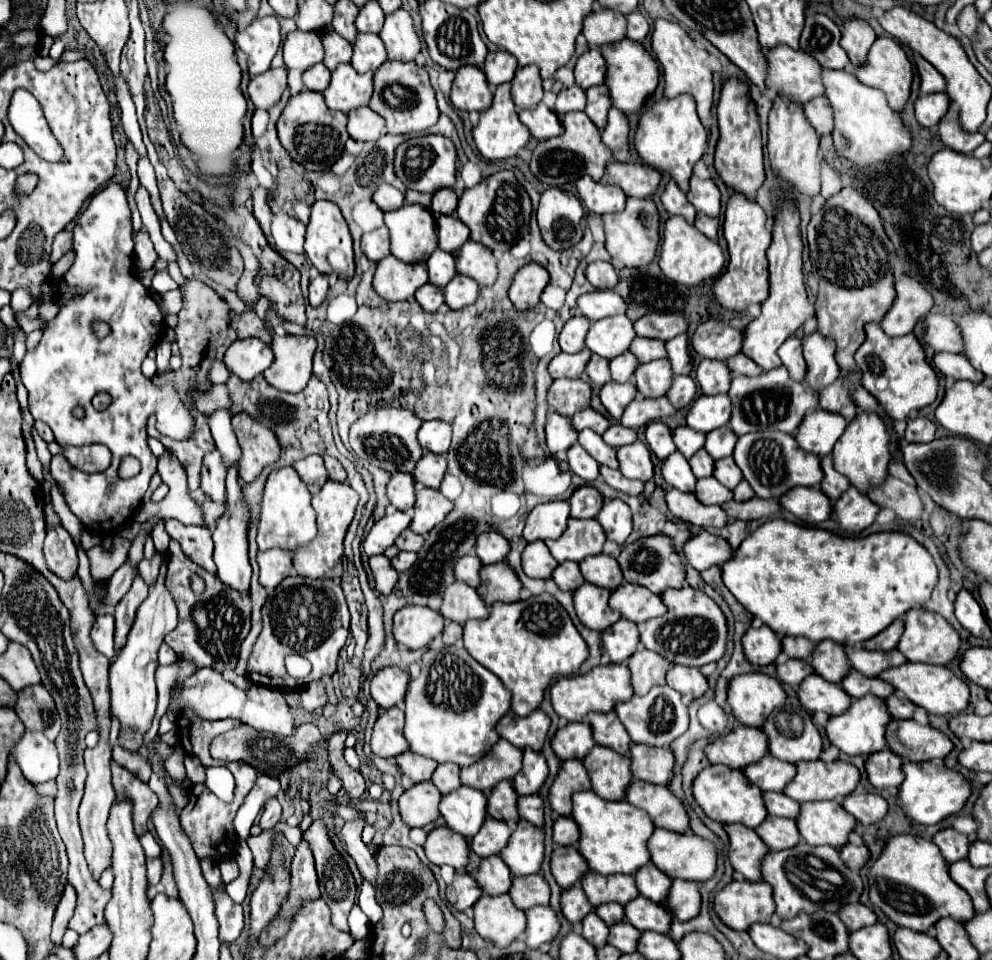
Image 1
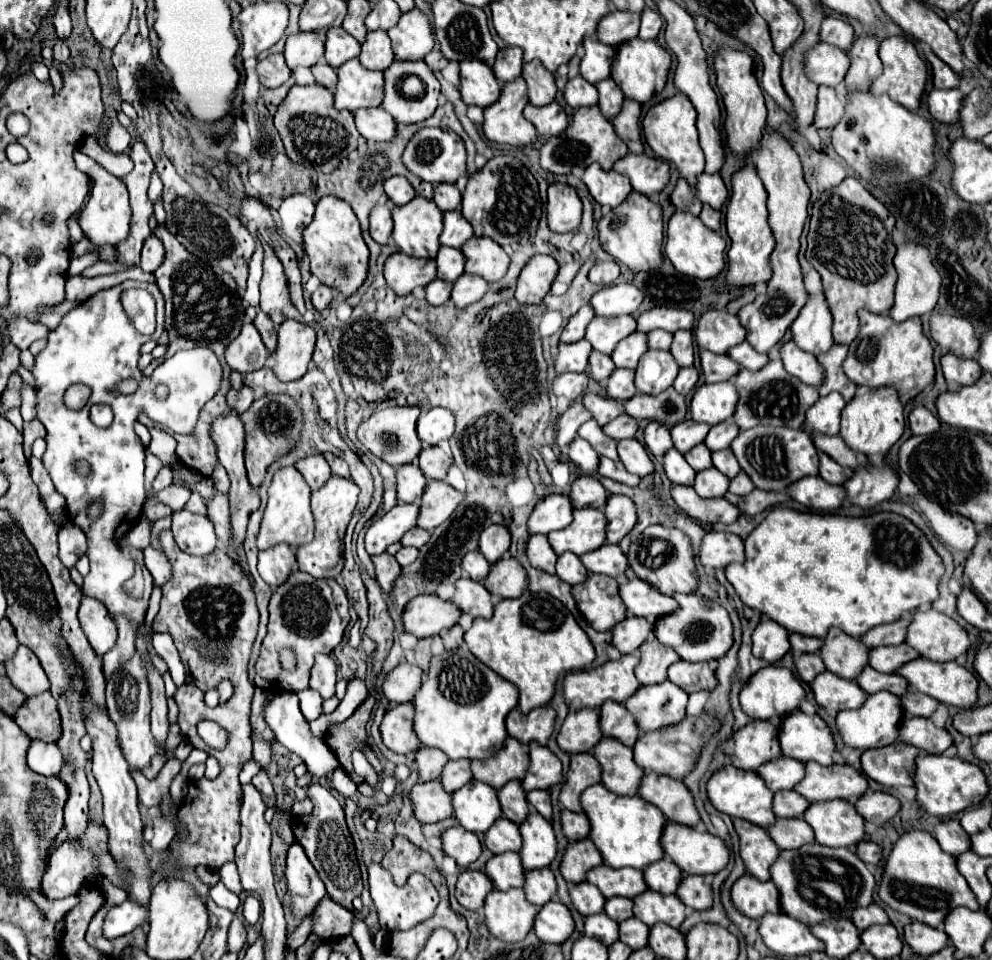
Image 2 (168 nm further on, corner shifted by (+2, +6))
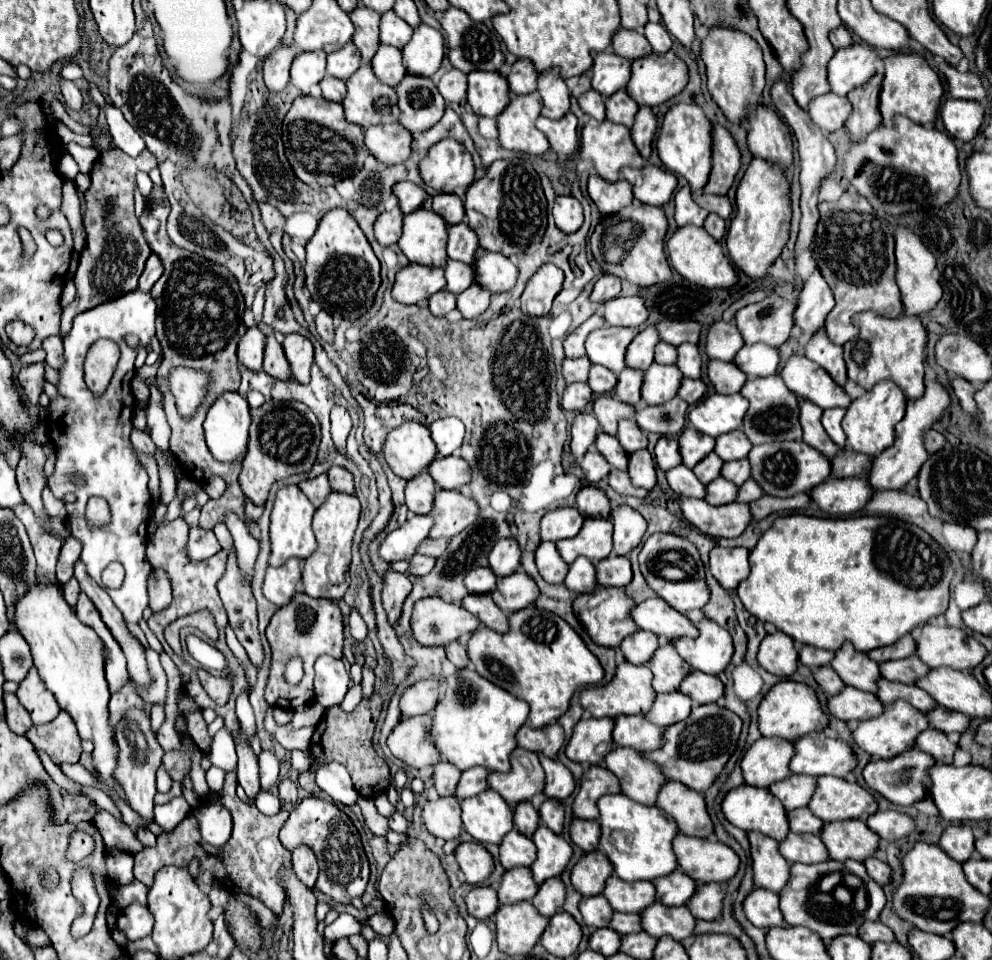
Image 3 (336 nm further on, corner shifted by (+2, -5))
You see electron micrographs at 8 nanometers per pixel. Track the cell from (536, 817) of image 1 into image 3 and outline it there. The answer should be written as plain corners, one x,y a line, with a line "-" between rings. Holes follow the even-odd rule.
548,798
544,800
544,804
540,806
540,818
542,822
556,834
562,832
562,824
564,824
564,808
558,800

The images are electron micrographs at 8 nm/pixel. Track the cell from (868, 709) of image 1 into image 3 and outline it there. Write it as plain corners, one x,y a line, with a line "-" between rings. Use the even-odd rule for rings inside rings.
896,700
894,704
886,706
882,716
858,722
858,728
854,730
854,740
872,758
894,758
896,754
912,748
916,736
920,732
924,732
926,728
928,728
928,716
924,712
912,708
912,704
908,704
904,700

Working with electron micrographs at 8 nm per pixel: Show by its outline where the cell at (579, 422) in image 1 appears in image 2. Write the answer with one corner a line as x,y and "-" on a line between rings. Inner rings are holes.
586,393
582,399
582,405
592,413
596,423
600,423
602,427
622,413
622,403
616,403
614,399
608,399
608,397
602,399
600,395
594,395
594,393

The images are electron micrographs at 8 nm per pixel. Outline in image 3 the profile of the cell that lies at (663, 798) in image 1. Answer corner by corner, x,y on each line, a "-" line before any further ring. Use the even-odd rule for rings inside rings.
666,782
658,794
656,806
676,820
682,834
708,838
714,832
704,794
680,782

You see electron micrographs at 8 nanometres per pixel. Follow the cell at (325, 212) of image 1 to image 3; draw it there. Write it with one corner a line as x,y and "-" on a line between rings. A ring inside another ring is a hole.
334,208
320,220
316,234
306,244
304,272
312,300
318,302
322,310
330,312
330,316
346,320
358,320
370,310
382,282
380,262
372,252
372,246
358,222
344,208

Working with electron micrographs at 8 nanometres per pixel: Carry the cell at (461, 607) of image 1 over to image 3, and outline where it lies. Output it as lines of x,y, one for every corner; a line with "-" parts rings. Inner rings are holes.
470,594
462,600
462,606
472,612
480,622
496,632
508,632
508,614
504,614
490,594

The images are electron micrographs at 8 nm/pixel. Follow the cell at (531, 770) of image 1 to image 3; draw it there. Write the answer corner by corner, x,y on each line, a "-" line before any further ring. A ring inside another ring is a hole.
540,756
540,764
546,772
544,794
548,798
556,798
556,800
568,798
574,792
574,778
572,778
570,770
562,762
550,760
546,756

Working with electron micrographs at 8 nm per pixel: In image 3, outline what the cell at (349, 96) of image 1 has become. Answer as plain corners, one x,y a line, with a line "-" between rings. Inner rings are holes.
360,66
346,82
348,94
342,102
348,122
362,128
374,124
398,122
398,94
392,86
382,84
370,66

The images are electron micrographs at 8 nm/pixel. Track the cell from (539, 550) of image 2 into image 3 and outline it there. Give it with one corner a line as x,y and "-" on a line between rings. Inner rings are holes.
542,542
536,550
536,566
540,576
550,584
564,582
568,574
568,564
558,554
558,548
554,542

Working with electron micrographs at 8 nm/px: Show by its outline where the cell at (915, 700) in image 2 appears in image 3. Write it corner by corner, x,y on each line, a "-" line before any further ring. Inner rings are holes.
934,708
932,712
928,712
928,720
930,720
930,726
936,728
936,730
942,730
946,734
950,732
966,732
968,726
970,726
970,716
964,716
960,712
952,712
948,708

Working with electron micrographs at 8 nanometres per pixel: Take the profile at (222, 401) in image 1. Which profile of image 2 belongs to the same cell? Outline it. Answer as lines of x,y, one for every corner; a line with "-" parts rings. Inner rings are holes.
244,385
242,389
232,389
232,387
230,387
226,401
230,403
232,409
236,409
238,413
242,413
242,411
246,411
246,409
252,405
252,401
254,401
254,391
248,389
246,385

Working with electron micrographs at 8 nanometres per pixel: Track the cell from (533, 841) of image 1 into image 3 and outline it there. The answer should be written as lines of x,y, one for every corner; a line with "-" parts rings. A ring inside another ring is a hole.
544,824
538,826
532,840
538,848
538,858
530,866
534,874
534,882
542,884
548,878
560,876
572,858
572,846
562,836
546,828

